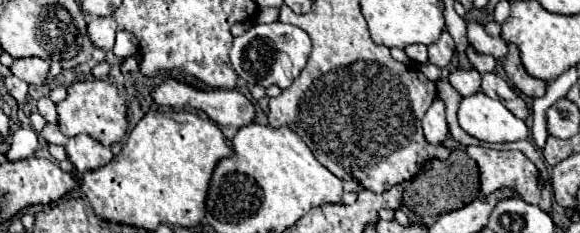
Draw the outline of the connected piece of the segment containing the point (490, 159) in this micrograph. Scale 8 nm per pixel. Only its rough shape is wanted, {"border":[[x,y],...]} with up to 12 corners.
{"border":[[467,147],[481,193],[513,187],[539,203],[537,167],[521,151]]}

